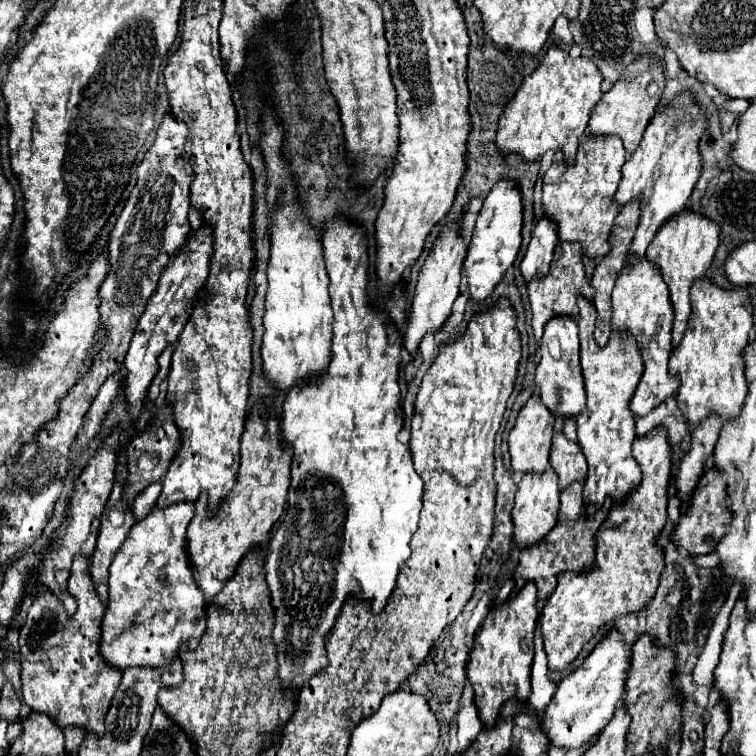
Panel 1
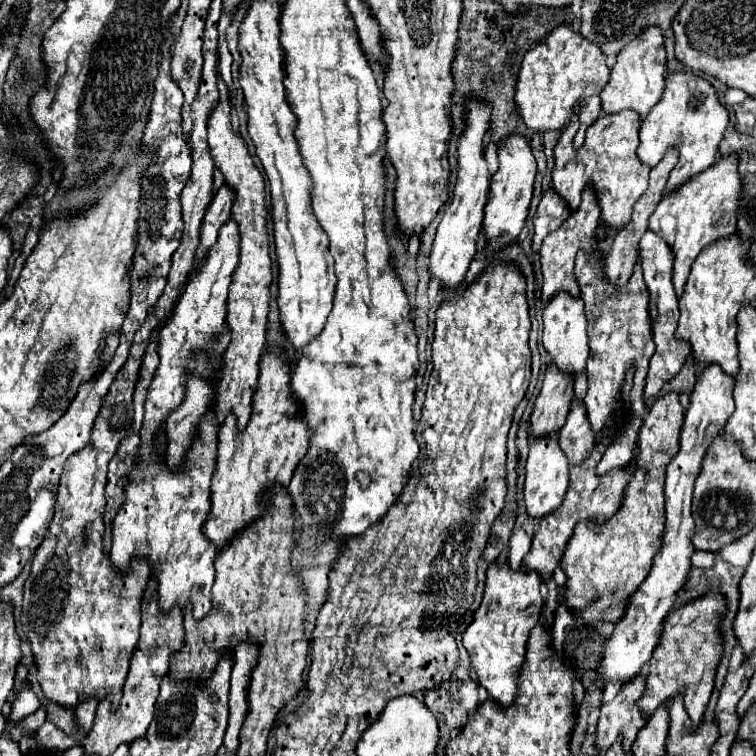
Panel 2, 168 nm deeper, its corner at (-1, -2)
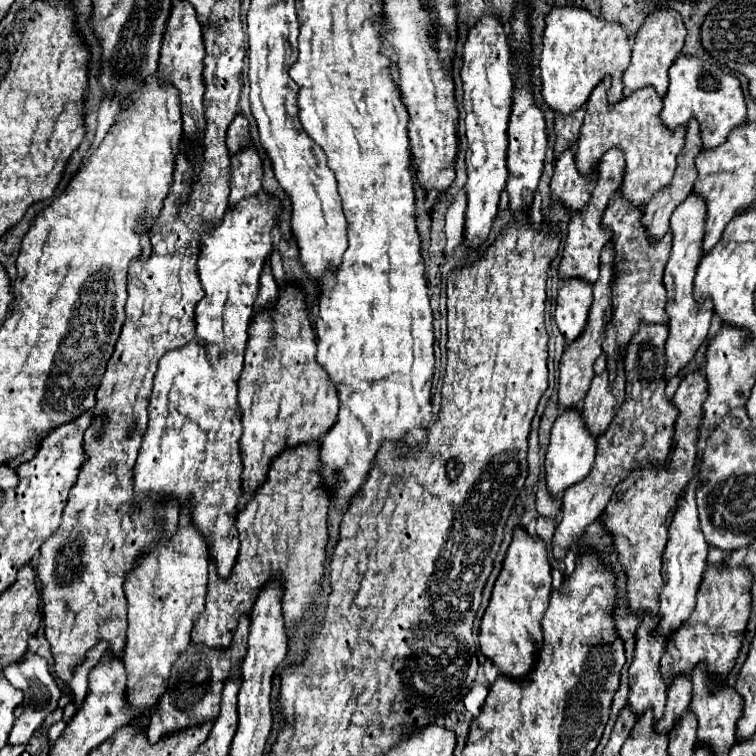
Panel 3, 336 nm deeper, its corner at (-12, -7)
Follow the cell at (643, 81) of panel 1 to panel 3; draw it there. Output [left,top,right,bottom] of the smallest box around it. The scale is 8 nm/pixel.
[622,12,686,96]

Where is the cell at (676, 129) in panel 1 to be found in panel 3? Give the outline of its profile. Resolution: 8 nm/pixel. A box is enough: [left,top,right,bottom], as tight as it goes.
[660,56,746,150]

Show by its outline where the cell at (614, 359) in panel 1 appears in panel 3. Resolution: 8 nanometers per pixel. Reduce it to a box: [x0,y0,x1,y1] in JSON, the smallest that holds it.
[602,192,672,382]

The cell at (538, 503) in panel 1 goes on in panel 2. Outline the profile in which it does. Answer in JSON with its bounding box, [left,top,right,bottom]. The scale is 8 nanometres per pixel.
[525,435,569,517]

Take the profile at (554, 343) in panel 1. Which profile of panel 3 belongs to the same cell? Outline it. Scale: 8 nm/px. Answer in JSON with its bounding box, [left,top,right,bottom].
[556,280,592,342]

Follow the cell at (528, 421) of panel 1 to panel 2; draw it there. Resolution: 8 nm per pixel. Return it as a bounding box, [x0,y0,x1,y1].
[529,363,575,437]

